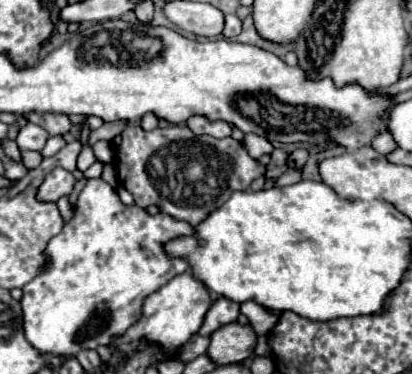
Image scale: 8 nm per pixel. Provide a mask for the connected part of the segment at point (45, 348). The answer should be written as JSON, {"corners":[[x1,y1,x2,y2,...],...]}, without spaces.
{"corners":[[96,178,96,180,88,180,88,184,84,186,84,190,80,192,78,196,78,204,76,204,76,210,74,210,74,216,70,220,64,222,64,228,58,236,54,236,50,242,48,242,48,248,46,248,46,254,50,256,50,262,52,262,52,268,44,270,40,276,36,276,34,280,30,280,22,290,24,290,24,298,22,298,22,312,24,312,24,336,26,340,42,354,64,354,64,352,72,352,76,354,78,350,82,348,96,348,98,344,108,344,110,338,114,334,122,334,134,320,140,318,140,308,142,308,142,302,146,296,150,296,152,292,156,292,160,286,164,286,166,282,170,282,174,276,182,274,188,270,188,262,186,260,176,260,176,258,168,258,164,254,164,242,176,238,176,236,186,236,186,234,192,234,192,226,190,224,184,224,182,220,174,220,172,216,168,214,162,214,158,212,156,216,150,216,146,210,138,208,136,204,134,206,124,206,116,194,116,190,104,182,102,178]]}

